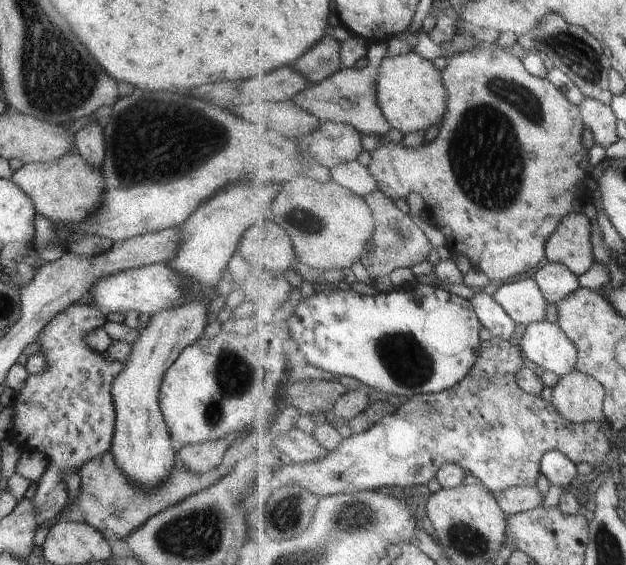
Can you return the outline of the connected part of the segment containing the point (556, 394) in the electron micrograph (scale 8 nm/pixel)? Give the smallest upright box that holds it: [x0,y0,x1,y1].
[551,369,610,427]

